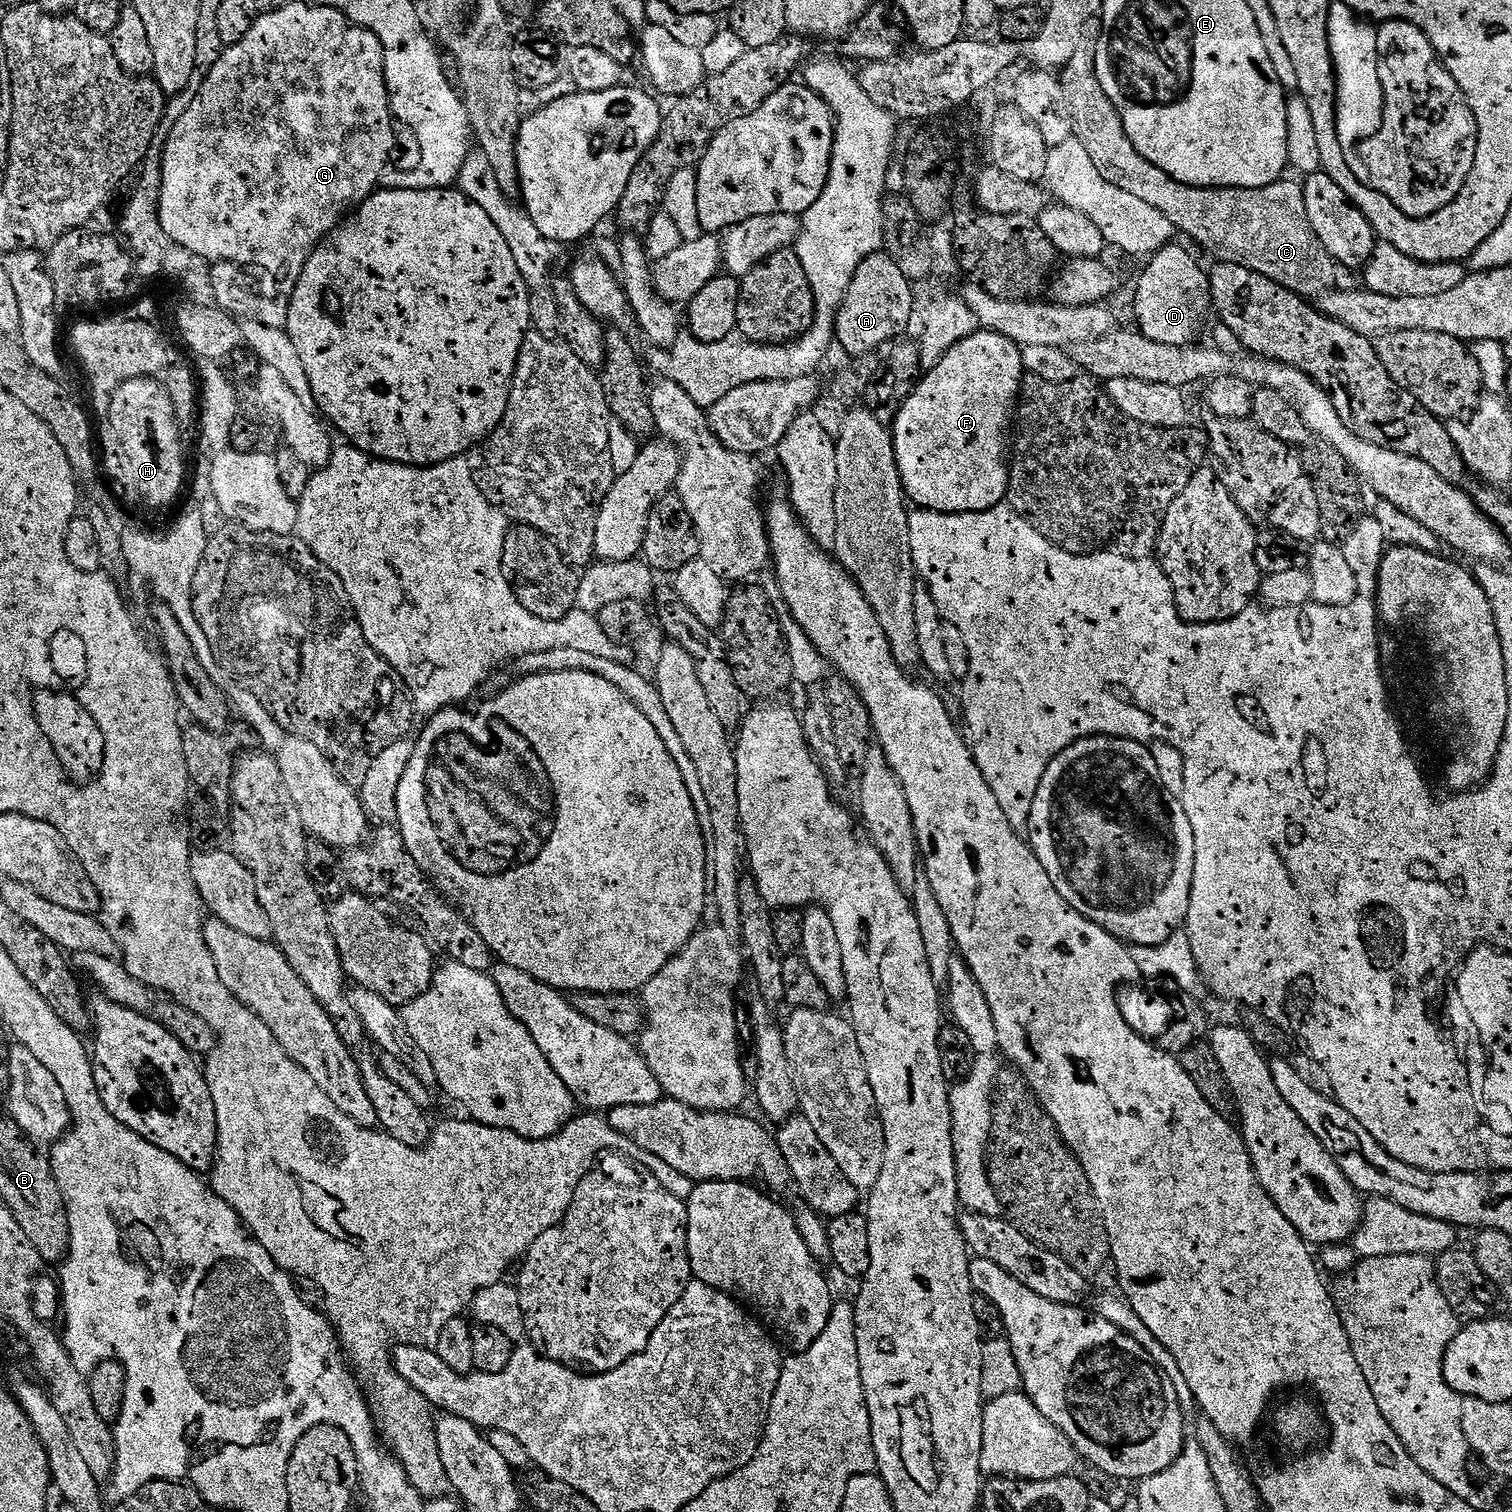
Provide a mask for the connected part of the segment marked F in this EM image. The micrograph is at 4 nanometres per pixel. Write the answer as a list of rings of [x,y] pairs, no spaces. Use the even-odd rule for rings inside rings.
[[[981,330],[975,332],[970,338],[958,342],[938,366],[927,369],[921,375],[916,389],[906,398],[906,402],[895,412],[896,425],[891,425],[892,442],[922,442],[922,480],[910,486],[904,486],[904,495],[909,501],[916,503],[915,507],[930,512],[984,512],[988,508],[1005,503],[1008,494],[1008,470],[1010,467],[1010,429],[1014,424],[1014,413],[1020,398],[1020,386],[1024,383],[1025,370],[1022,366],[1021,347],[1010,338],[997,332]]]

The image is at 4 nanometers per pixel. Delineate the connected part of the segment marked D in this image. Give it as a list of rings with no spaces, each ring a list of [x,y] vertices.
[[[1173,242],[1165,248],[1157,248],[1153,251],[1140,281],[1136,284],[1136,324],[1135,327],[1150,342],[1162,342],[1162,346],[1186,346],[1196,344],[1199,341],[1200,331],[1208,320],[1208,312],[1213,311],[1212,281],[1209,273],[1200,269],[1200,264],[1184,248],[1179,248],[1179,243]]]

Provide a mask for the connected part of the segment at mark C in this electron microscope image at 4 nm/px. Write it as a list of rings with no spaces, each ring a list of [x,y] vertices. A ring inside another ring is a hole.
[[[1134,154],[1128,162],[1140,174],[1138,192],[1134,193],[1134,198],[1142,198],[1142,202],[1154,206],[1154,210],[1162,210],[1162,214],[1166,214],[1166,218],[1170,218],[1176,227],[1177,233],[1185,232],[1194,243],[1201,244],[1213,256],[1213,261],[1246,266],[1246,270],[1254,270],[1305,298],[1319,298],[1337,287],[1338,265],[1320,245],[1320,239],[1314,234],[1314,226],[1310,226],[1304,190],[1297,181],[1295,184],[1289,178],[1281,178],[1261,188],[1199,188],[1178,182],[1170,174],[1158,170],[1158,166],[1146,162],[1142,154]]]

